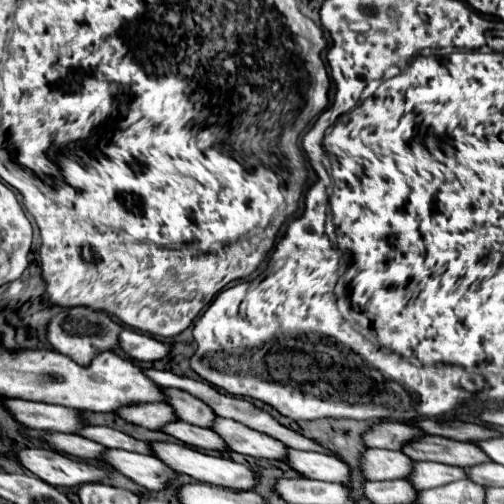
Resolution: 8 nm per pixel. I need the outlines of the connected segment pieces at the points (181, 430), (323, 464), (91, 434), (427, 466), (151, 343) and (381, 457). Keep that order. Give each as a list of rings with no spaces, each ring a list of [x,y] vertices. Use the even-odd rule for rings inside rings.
[[[168,422],[160,428],[160,432],[180,440],[182,444],[194,446],[194,448],[208,448],[208,450],[226,450],[226,444],[222,442],[222,438],[208,430],[208,428],[198,428],[186,422]]]
[[[290,450],[286,452],[284,460],[292,470],[306,472],[302,476],[326,482],[340,482],[346,484],[350,478],[350,468],[334,456],[320,454],[320,452],[304,452],[304,450]]]
[[[86,426],[82,428],[82,432],[74,432],[80,436],[88,436],[88,440],[98,440],[98,444],[106,446],[106,448],[122,448],[122,450],[132,450],[132,452],[140,452],[140,454],[150,454],[148,442],[136,440],[124,432],[106,428],[106,426]]]
[[[414,462],[414,472],[406,480],[414,484],[416,490],[424,490],[424,488],[438,488],[462,478],[466,478],[464,468],[446,466],[438,462]]]
[[[122,328],[118,346],[128,358],[132,358],[136,362],[154,362],[154,360],[168,356],[168,352],[170,352],[168,344],[158,342],[152,336],[136,332],[132,328]]]
[[[364,450],[360,452],[360,472],[366,480],[396,480],[410,474],[412,460],[400,450]]]

